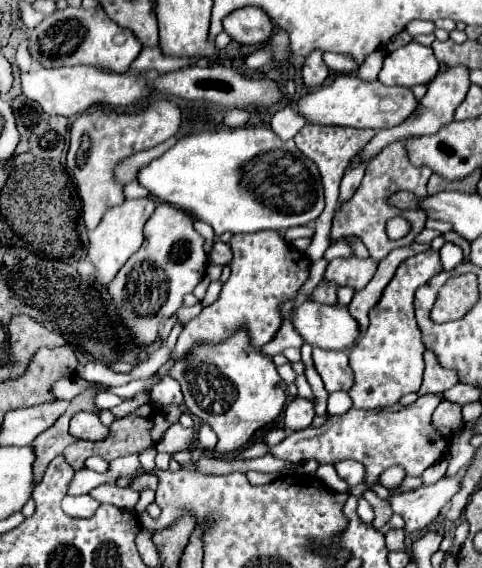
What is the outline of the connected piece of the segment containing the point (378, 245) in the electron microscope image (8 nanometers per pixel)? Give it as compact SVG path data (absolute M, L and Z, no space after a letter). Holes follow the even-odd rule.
M392 142L388 144L368 166L366 166L366 174L364 174L364 180L360 184L360 188L356 190L356 194L352 196L350 202L346 202L334 216L334 222L332 222L332 238L346 238L346 236L358 236L368 252L370 252L370 258L380 262L386 254L390 254L394 248L400 248L400 246L408 246L412 244L414 236L424 228L424 220L426 220L426 214L424 212L402 212L398 208L392 208L386 204L386 198L390 194L394 194L396 190L408 190L416 196L426 196L426 182L428 178L432 176L432 170L428 170L428 166L412 166L412 162L408 162L408 152L404 150L404 142ZM394 216L402 216L410 222L410 232L400 238L400 240L390 240L388 234L386 234L386 222Z

